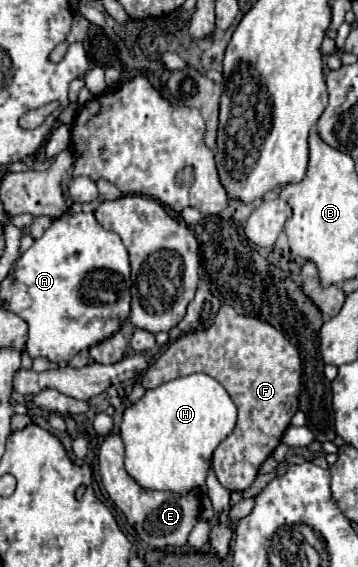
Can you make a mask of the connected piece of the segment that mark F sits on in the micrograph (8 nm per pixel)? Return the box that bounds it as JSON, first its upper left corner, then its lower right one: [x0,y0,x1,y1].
[140,306,302,492]

